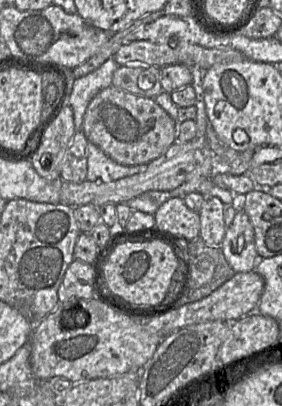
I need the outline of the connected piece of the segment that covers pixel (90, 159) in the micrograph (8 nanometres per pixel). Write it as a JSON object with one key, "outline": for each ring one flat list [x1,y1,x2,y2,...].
{"outline":[[88,141,86,180,106,183,143,172,147,165,126,166,109,158,96,145]]}

